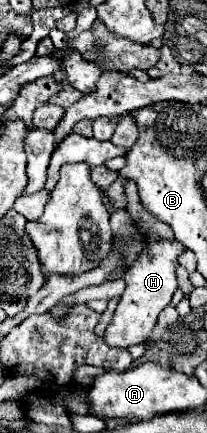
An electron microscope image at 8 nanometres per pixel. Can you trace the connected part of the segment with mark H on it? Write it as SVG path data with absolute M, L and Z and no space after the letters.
M148 241L140 257L130 265L126 271L126 291L122 293L118 307L114 311L112 323L106 327L104 341L112 347L128 349L138 343L146 343L150 333L156 327L158 313L172 301L172 295L178 287L176 283L176 267L178 267L178 253L184 247L178 241Z

